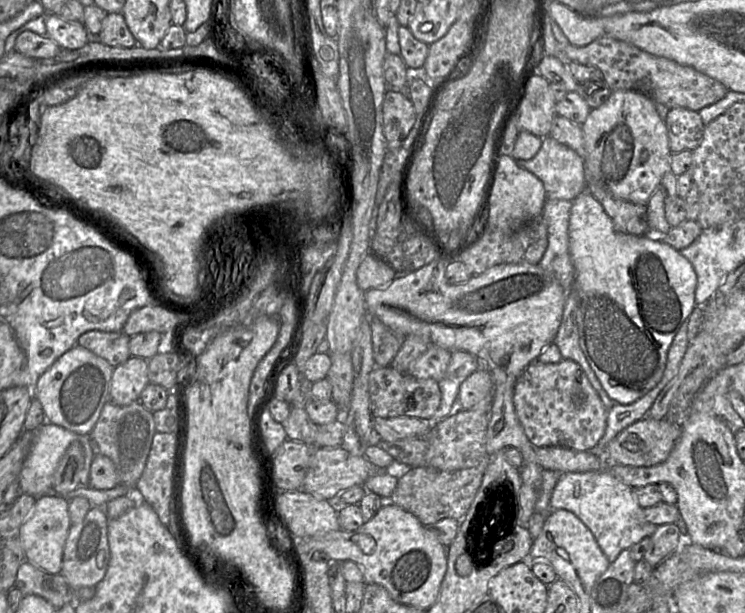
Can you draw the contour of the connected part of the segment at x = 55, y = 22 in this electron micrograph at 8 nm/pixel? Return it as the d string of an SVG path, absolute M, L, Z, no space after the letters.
M47 13L47 36L61 49L79 49L87 41L87 30L83 23L67 21L54 13Z

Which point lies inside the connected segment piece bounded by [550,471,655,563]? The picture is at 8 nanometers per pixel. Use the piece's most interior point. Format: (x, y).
(607, 506)

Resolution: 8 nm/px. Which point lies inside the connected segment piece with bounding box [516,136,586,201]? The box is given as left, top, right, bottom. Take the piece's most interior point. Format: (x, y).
(561, 170)

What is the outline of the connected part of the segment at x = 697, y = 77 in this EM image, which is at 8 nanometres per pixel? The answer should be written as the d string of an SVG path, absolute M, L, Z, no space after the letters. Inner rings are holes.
M609 36L600 37L583 47L563 45L562 51L572 62L599 68L605 83L612 91L637 91L669 109L683 107L698 112L721 100L729 91L724 84L693 67L654 56L630 43Z

